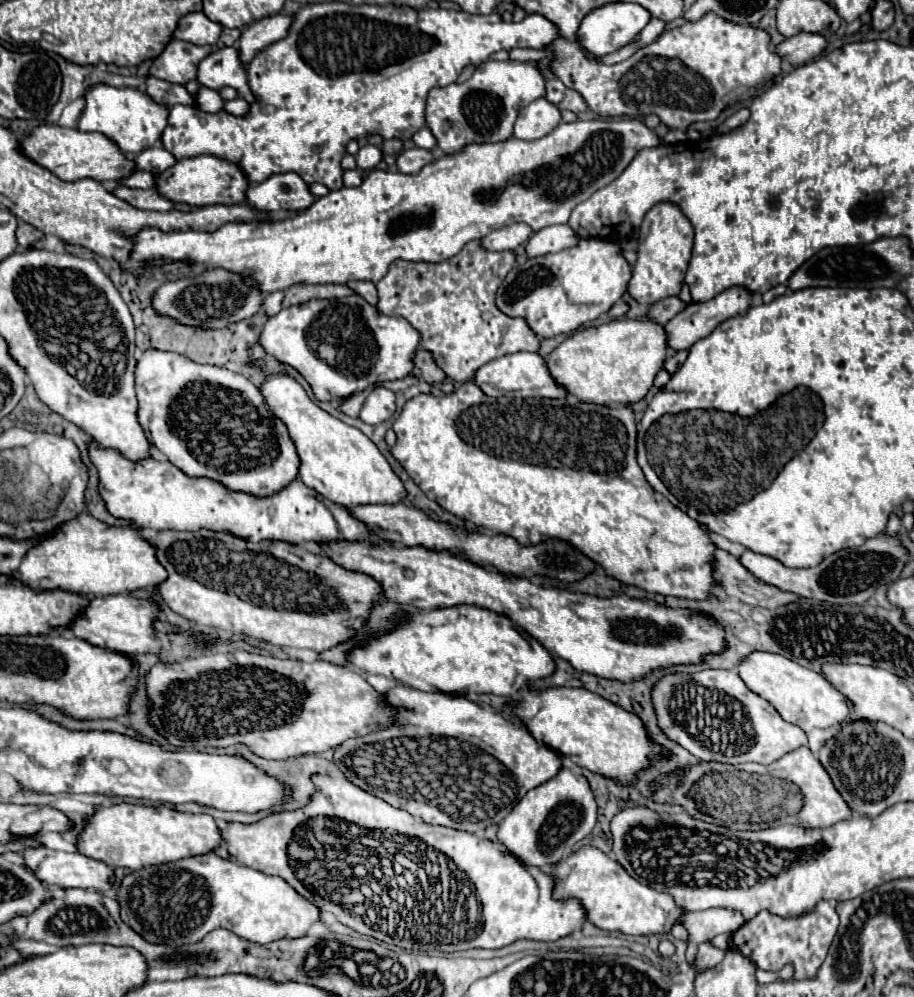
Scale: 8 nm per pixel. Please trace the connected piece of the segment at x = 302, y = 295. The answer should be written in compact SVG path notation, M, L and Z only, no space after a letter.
M292 285L292 289L284 291L282 307L302 305L312 299L340 299L352 295L352 289L346 285Z

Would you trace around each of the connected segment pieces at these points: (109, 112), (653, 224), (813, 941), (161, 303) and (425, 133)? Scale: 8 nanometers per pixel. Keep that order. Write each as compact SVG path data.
M92 85L84 93L84 109L78 119L80 131L98 131L106 135L110 141L118 145L118 149L126 155L136 155L148 147L152 147L166 127L168 107L154 103L146 93L130 87L112 87L112 85Z
M658 203L654 205L640 227L638 235L638 259L632 267L632 279L628 283L628 293L642 305L658 303L666 297L680 295L684 285L684 273L690 261L694 241L694 229L690 221L682 215L678 205Z
M822 901L812 913L794 919L782 919L770 913L760 913L744 923L732 937L732 947L754 961L756 967L766 971L780 971L784 965L794 965L790 981L814 979L838 929L838 913L832 903Z
M214 269L212 273L188 275L170 279L152 293L152 307L158 315L170 317L180 325L200 329L224 329L236 321L252 317L262 307L262 297L256 289L248 289L234 273Z
M422 127L418 133L414 133L412 139L414 139L416 147L426 149L426 151L432 151L436 147L436 137L432 135L432 131L428 127Z

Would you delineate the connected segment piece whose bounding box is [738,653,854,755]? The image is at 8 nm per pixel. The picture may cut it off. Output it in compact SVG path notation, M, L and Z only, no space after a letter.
M752 653L738 667L738 675L748 685L748 689L758 693L766 701L770 701L784 721L798 725L800 729L806 731L808 741L810 741L808 747L812 749L814 755L832 737L836 737L836 733L848 721L852 721L854 705L832 683L828 683L828 679L822 673L804 669L802 665L794 661L788 661L786 657L780 657L774 653Z

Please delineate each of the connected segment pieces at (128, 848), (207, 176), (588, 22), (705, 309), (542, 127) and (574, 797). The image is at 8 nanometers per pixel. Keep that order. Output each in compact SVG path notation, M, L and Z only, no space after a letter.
M120 803L120 805L110 805L110 807L100 807L96 815L88 819L88 827L80 835L78 841L78 851L86 857L104 861L106 865L112 867L126 867L130 871L154 867L154 865L164 865L164 863L174 863L186 857L194 855L206 855L220 847L224 843L222 833L218 831L216 821L210 815L192 815L192 813L180 813L170 809L168 805L160 807L146 807L146 805L130 805L130 803Z
M198 155L176 161L170 169L156 175L158 193L172 203L188 203L192 207L210 207L210 205L236 205L244 203L244 189L248 187L248 179L244 173L230 161Z
M612 3L612 5L604 5L604 7L588 13L588 17L584 17L584 21L580 25L578 37L580 37L580 43L590 53L606 55L606 53L620 49L626 43L632 43L648 21L650 21L650 13L644 7L640 7L636 3Z
M726 289L724 293L716 295L710 301L704 303L690 303L684 311L680 311L674 319L670 319L664 325L664 331L668 335L668 347L674 351L682 351L682 349L690 349L698 339L706 337L708 333L712 333L712 329L716 329L716 325L720 325L722 321L742 315L750 309L752 305L752 295L744 293L744 289Z
M544 97L532 101L524 109L520 109L520 115L514 123L512 137L516 139L540 139L548 135L558 123L562 121L560 111L556 105L546 101Z
M562 769L544 785L530 789L510 815L498 825L498 841L524 865L538 869L552 869L560 863L572 847L592 833L596 825L596 801L582 775Z

